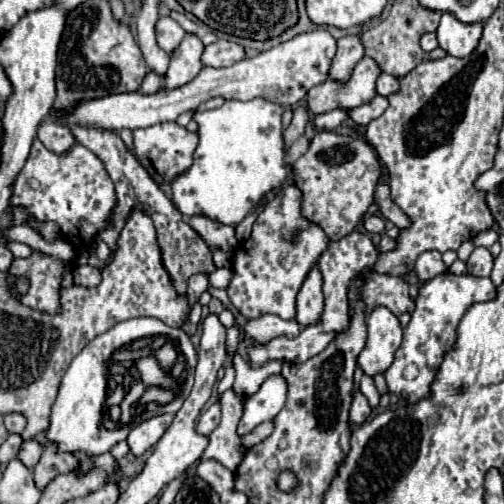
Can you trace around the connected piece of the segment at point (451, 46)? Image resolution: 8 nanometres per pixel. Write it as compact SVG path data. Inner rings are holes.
M442 14L440 26L436 30L440 48L450 56L468 56L476 50L482 34L482 24L462 24L452 14Z

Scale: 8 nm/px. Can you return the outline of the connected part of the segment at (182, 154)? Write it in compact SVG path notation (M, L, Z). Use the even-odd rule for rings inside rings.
M160 122L156 126L134 130L134 154L144 168L148 166L154 168L154 172L158 174L158 184L162 186L172 184L180 174L184 174L192 166L194 162L192 154L196 146L198 146L198 134L186 130L184 126L178 126L176 122Z

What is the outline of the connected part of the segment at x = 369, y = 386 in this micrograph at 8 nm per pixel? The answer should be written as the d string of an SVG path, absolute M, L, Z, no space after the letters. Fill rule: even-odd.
M362 376L360 392L362 392L362 394L368 398L368 404L370 404L372 408L376 408L376 406L378 406L380 394L378 394L378 390L376 390L376 386L374 386L374 380L372 380L370 376Z

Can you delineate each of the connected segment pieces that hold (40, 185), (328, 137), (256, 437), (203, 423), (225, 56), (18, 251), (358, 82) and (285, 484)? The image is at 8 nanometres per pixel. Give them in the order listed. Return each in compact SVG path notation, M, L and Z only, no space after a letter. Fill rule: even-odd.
M34 138L32 150L26 158L26 164L20 170L20 174L16 176L16 186L12 186L8 214L12 214L14 208L28 210L28 216L33 217L38 222L46 222L46 220L56 222L60 226L60 236L64 240L68 240L72 246L92 248L92 242L98 236L98 232L108 230L114 224L112 214L116 208L116 192L114 192L112 180L108 178L108 172L104 170L104 164L84 146L74 144L66 154L56 154L56 152L48 150L38 138Z
M330 130L316 132L316 136L310 142L310 148L304 156L300 156L294 164L294 184L302 190L302 214L308 218L308 222L316 222L330 240L340 240L348 236L364 218L370 204L374 204L376 198L376 186L380 184L384 170L382 164L368 142L354 134L336 134Z
M264 422L264 424L260 424L260 426L250 434L250 444L244 444L244 446L250 448L250 446L262 442L264 438L268 438L268 436L272 434L272 430L274 430L274 422Z
M212 404L198 420L198 426L196 426L196 432L202 434L202 436L208 436L220 422L220 404Z
M218 40L218 42L204 48L202 64L212 66L212 68L226 68L226 66L232 66L234 62L238 62L242 58L244 58L242 46L228 42L228 40Z
M8 240L8 250L14 254L14 258L28 258L32 254L30 246L20 244L20 242L12 242L12 240Z
M364 56L352 70L346 82L326 80L308 92L308 108L314 114L324 114L336 108L352 110L356 106L372 102L376 92L376 78L382 74L380 66L372 58Z
M282 470L280 476L276 478L276 484L282 492L292 492L300 482L298 482L296 474L292 474L292 470Z

